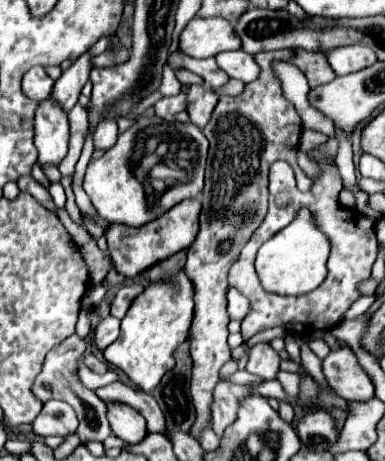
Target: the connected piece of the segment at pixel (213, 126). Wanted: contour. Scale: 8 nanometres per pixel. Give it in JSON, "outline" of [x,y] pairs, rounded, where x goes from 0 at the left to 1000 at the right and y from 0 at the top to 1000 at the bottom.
{"outline":[[[727,106],[660,119],[681,158],[665,176],[644,180],[629,206],[597,210],[577,206],[551,258],[530,275],[530,293],[545,306],[540,358],[535,358],[535,406],[525,414],[525,458],[519,458],[519,501],[509,523],[488,536],[488,557],[478,588],[504,614],[504,696],[494,714],[494,766],[499,766],[499,870],[509,883],[509,913],[494,931],[504,948],[545,918],[545,874],[551,844],[571,826],[571,796],[597,783],[592,753],[592,701],[597,683],[587,670],[587,627],[597,575],[618,562],[629,536],[670,488],[691,471],[696,453],[696,371],[722,345],[758,358],[769,393],[805,410],[810,388],[790,380],[774,362],[774,293],[784,284],[784,262],[774,241],[732,202],[722,167],[712,167],[706,132],[743,132],[769,141],[800,171],[805,189],[857,180],[873,158],[852,141],[836,115],[805,115],[795,106]]]}

